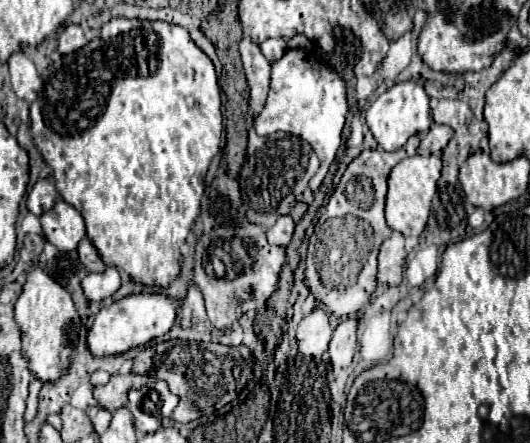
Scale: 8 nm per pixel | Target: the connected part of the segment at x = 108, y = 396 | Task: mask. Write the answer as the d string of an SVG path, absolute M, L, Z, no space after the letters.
M114 374L108 384L94 388L94 398L106 410L116 410L126 406L128 392L132 388L142 388L148 382L148 374Z

